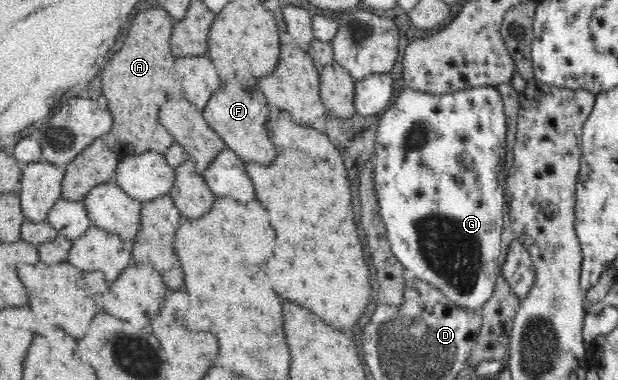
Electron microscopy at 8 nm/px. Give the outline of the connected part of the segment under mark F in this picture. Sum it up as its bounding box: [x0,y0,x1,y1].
[202,72,277,165]

